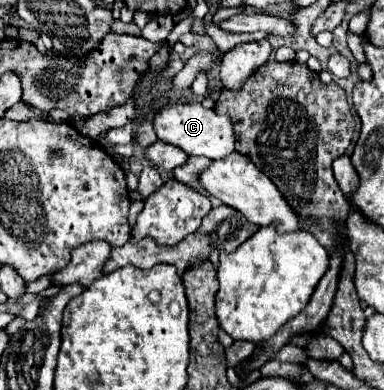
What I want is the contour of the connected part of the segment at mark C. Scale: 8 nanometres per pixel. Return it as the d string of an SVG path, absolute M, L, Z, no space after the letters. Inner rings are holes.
M171 103L165 105L153 121L157 139L179 147L187 155L201 155L207 159L223 159L235 151L235 135L227 117L205 109L201 103Z

